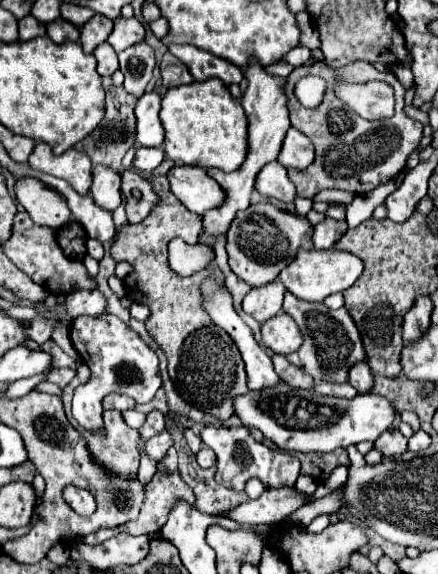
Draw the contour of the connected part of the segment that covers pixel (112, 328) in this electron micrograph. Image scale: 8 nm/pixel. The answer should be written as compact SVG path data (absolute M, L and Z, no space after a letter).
M103 312L95 318L77 318L71 324L71 340L75 350L79 352L81 360L89 366L91 370L91 378L87 384L81 384L75 388L75 396L73 396L73 418L89 432L93 434L103 434L103 398L109 394L125 394L135 398L139 404L151 402L155 392L161 388L161 374L159 374L159 360L155 356L155 352L115 314Z

